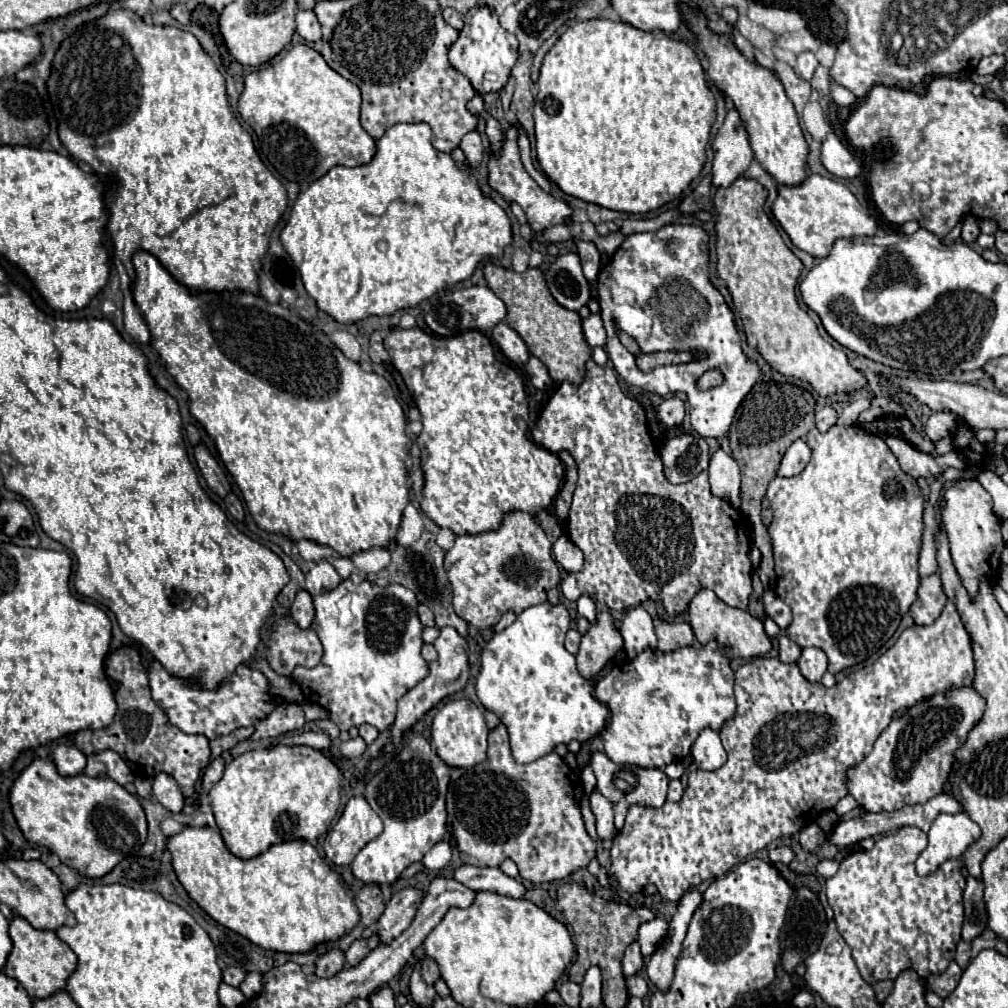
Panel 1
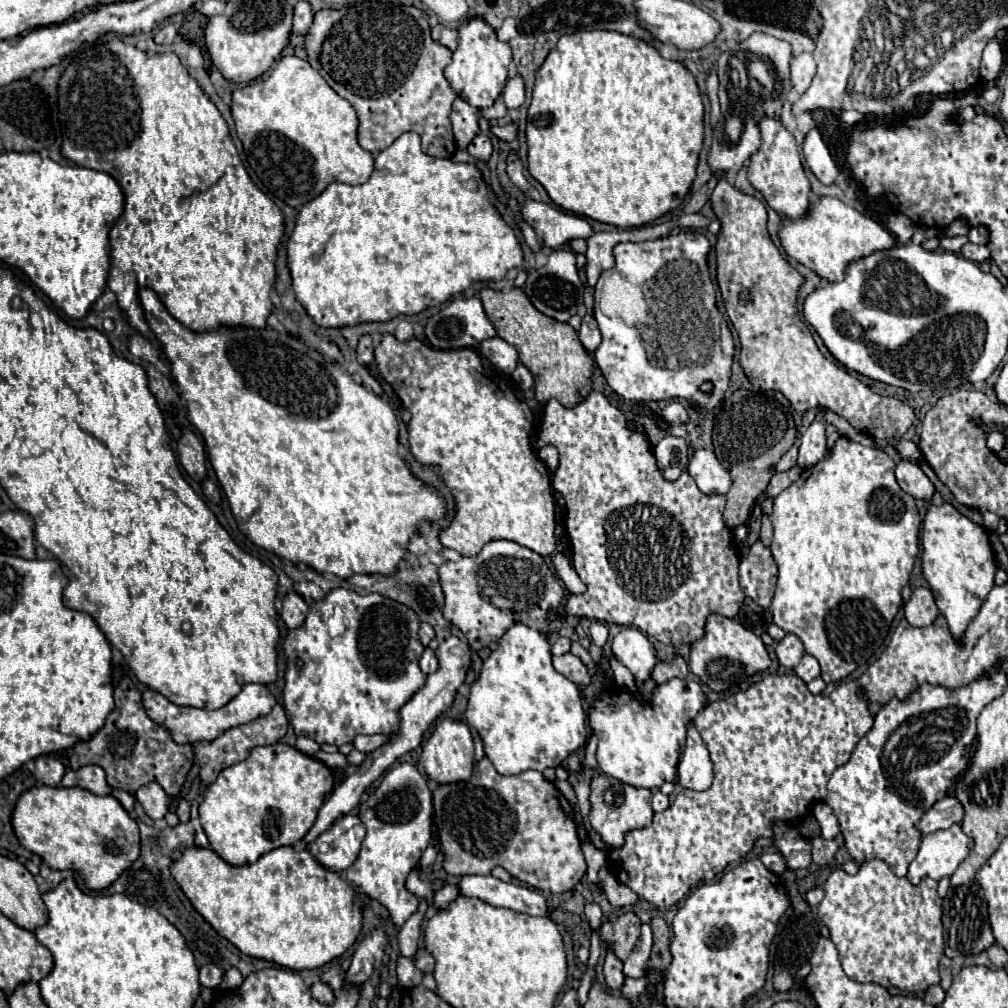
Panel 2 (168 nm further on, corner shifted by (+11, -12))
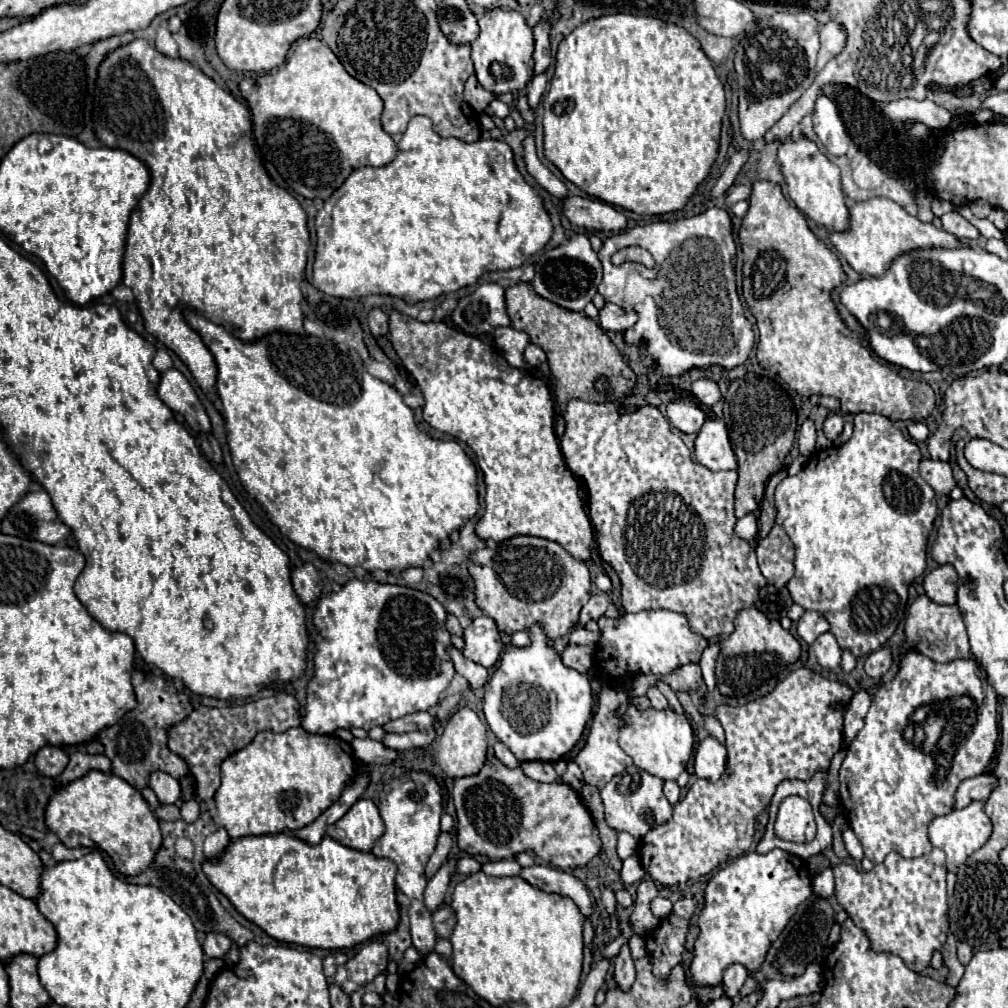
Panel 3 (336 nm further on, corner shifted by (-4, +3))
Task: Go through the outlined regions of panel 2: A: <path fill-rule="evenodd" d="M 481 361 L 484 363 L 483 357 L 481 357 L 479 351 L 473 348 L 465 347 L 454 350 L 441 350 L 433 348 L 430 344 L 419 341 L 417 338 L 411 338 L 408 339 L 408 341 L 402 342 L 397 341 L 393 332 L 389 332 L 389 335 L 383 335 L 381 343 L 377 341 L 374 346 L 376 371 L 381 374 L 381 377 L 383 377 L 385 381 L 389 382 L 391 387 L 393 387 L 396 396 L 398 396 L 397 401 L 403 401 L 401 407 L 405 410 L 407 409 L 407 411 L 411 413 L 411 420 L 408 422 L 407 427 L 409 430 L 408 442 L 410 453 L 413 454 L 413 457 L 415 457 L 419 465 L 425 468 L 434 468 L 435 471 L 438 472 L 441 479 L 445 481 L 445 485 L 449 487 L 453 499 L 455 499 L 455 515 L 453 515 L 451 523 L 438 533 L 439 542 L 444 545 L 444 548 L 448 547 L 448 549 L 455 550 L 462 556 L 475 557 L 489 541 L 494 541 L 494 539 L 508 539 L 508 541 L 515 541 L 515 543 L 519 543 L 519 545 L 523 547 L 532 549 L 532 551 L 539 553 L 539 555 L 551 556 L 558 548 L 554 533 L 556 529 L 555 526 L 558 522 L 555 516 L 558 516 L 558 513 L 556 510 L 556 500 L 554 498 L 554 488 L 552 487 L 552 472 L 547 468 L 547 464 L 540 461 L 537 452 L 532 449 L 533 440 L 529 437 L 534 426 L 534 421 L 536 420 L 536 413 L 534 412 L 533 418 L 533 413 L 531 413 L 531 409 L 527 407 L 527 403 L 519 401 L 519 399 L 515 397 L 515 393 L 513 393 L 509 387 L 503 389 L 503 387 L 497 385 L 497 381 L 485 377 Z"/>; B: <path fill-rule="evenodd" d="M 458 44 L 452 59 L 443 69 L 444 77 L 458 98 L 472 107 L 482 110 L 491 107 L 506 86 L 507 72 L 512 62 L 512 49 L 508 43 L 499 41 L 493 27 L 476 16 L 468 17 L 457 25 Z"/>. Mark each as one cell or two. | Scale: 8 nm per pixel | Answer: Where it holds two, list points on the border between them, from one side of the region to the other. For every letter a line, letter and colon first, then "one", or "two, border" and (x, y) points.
A: one
B: one

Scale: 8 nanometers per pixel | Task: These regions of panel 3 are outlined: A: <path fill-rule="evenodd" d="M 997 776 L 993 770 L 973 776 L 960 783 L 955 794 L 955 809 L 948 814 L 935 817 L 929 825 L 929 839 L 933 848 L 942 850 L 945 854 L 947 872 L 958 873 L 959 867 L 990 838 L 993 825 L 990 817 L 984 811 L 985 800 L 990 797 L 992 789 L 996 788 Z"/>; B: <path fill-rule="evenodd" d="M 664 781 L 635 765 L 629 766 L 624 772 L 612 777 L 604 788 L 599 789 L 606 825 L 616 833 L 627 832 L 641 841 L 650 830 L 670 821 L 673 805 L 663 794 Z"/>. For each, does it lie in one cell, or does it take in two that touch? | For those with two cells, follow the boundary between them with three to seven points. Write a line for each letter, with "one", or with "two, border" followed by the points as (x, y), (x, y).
A: two, border (984, 802), (974, 799), (965, 806), (955, 809)
B: one

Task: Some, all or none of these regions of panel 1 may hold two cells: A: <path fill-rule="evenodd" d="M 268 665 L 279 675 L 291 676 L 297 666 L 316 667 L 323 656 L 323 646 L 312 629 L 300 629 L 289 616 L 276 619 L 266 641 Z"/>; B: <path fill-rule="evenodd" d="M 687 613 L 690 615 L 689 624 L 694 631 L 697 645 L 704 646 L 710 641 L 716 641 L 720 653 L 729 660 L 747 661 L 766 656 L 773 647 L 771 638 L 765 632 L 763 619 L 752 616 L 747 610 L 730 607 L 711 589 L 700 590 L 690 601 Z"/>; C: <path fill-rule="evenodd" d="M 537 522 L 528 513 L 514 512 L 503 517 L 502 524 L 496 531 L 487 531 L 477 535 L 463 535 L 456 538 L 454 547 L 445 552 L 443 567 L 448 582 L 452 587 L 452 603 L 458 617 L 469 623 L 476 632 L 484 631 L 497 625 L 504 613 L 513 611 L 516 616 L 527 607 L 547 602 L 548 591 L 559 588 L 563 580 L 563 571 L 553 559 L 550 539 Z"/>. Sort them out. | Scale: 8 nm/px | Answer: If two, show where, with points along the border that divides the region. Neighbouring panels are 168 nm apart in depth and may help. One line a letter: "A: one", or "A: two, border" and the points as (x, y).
A: one
B: one
C: one

